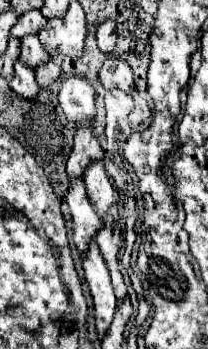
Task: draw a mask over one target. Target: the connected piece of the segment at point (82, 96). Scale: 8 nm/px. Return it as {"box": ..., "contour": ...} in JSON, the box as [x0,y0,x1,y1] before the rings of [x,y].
{"box":[59,76,95,126],"contour":[[[63,76],[61,90],[59,90],[59,106],[61,106],[63,114],[67,116],[67,120],[75,122],[77,126],[91,122],[95,118],[95,90],[93,90],[93,86],[85,78],[79,80],[77,76],[71,76],[71,78]]]}

